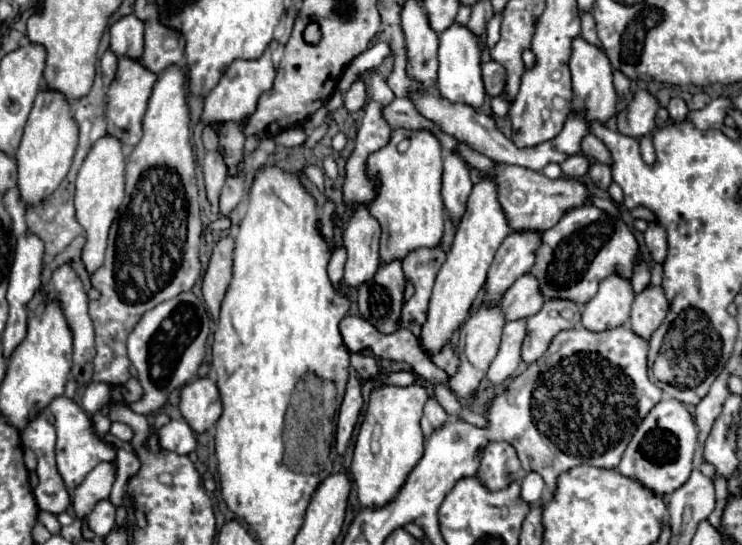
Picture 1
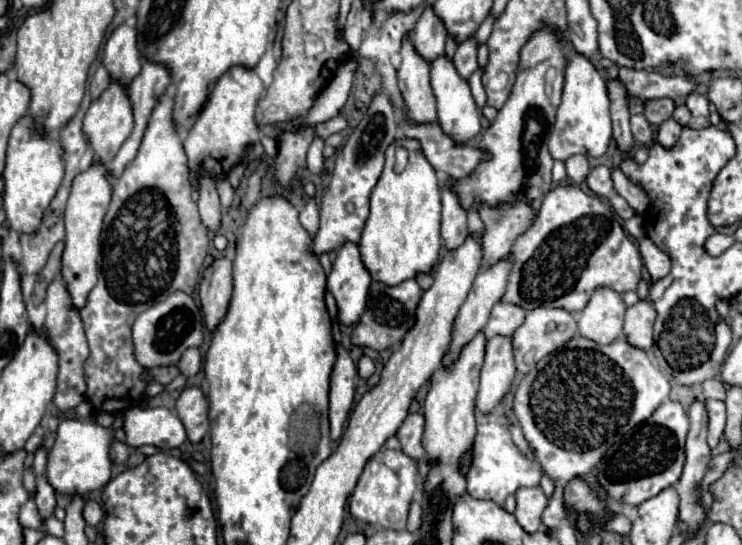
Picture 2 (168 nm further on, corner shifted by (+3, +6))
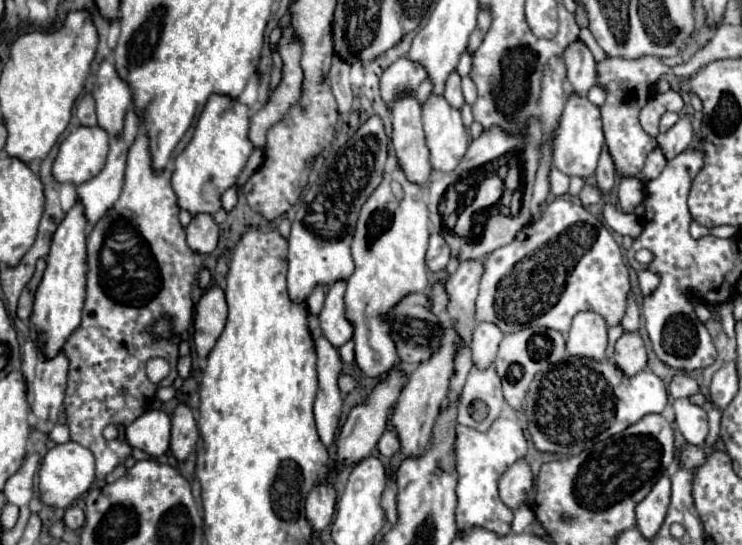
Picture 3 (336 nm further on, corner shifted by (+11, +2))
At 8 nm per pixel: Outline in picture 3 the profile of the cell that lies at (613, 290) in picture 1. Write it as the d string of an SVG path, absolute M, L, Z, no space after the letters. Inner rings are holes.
M576 313L566 335L566 349L570 355L584 355L590 359L604 359L608 347L608 325L600 313Z

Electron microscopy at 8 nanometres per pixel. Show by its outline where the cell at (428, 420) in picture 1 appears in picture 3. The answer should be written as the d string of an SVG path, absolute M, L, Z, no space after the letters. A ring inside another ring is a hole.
M388 429L388 431L380 437L380 441L378 441L378 451L380 451L380 455L386 457L386 459L392 459L394 455L400 453L400 439L398 439L398 435L396 435L394 429Z

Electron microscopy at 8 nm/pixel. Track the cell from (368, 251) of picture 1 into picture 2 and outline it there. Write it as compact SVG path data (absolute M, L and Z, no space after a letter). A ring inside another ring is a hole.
M342 245L328 275L328 291L334 295L338 307L338 323L354 325L362 317L370 283L372 279L362 265L358 245Z

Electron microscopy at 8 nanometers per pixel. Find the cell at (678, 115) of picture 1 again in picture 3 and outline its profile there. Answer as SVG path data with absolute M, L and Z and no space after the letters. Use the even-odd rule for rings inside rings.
M656 147L656 149L654 149L650 155L648 155L646 165L644 165L642 173L640 173L642 183L646 183L648 179L654 179L656 175L660 175L660 171L662 171L664 167L666 167L666 157L664 157L662 149L660 149L660 147Z

